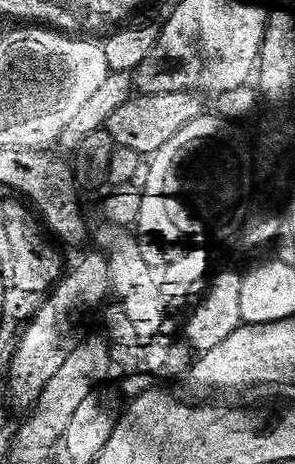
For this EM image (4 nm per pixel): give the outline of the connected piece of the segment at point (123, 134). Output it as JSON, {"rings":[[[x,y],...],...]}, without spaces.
{"rings":[[[189,91],[152,95],[135,93],[125,101],[125,105],[117,105],[117,109],[109,113],[105,129],[111,134],[115,144],[133,149],[141,157],[147,157],[161,149],[161,145],[165,145],[165,141],[169,141],[169,137],[173,137],[173,133],[181,129],[181,125],[189,125],[189,121],[204,114],[205,107],[199,99],[202,98],[198,94]]]}

